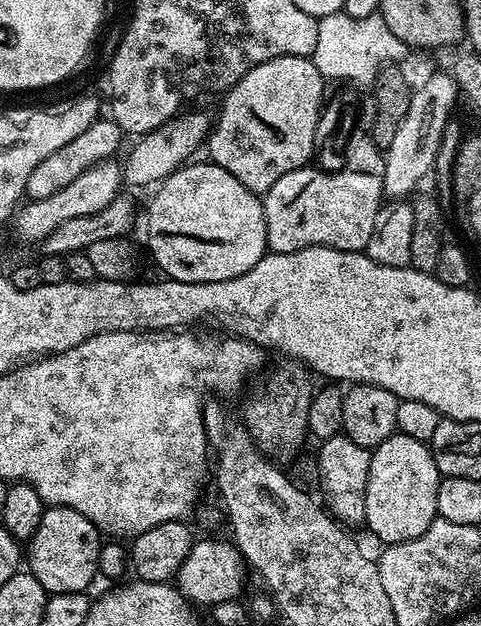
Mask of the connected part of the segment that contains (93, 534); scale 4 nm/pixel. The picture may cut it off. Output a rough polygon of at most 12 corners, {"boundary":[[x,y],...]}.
{"boundary":[[45,508],[26,569],[48,594],[98,577],[102,534],[86,515]]}

